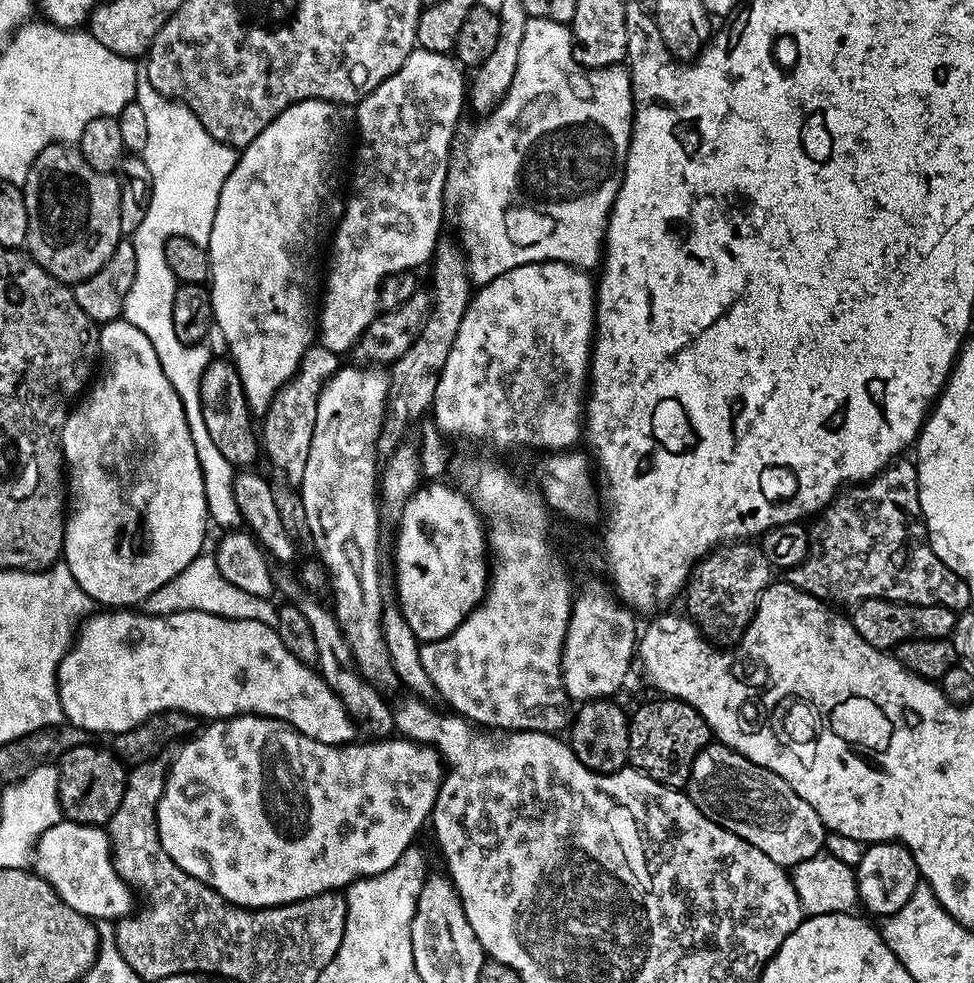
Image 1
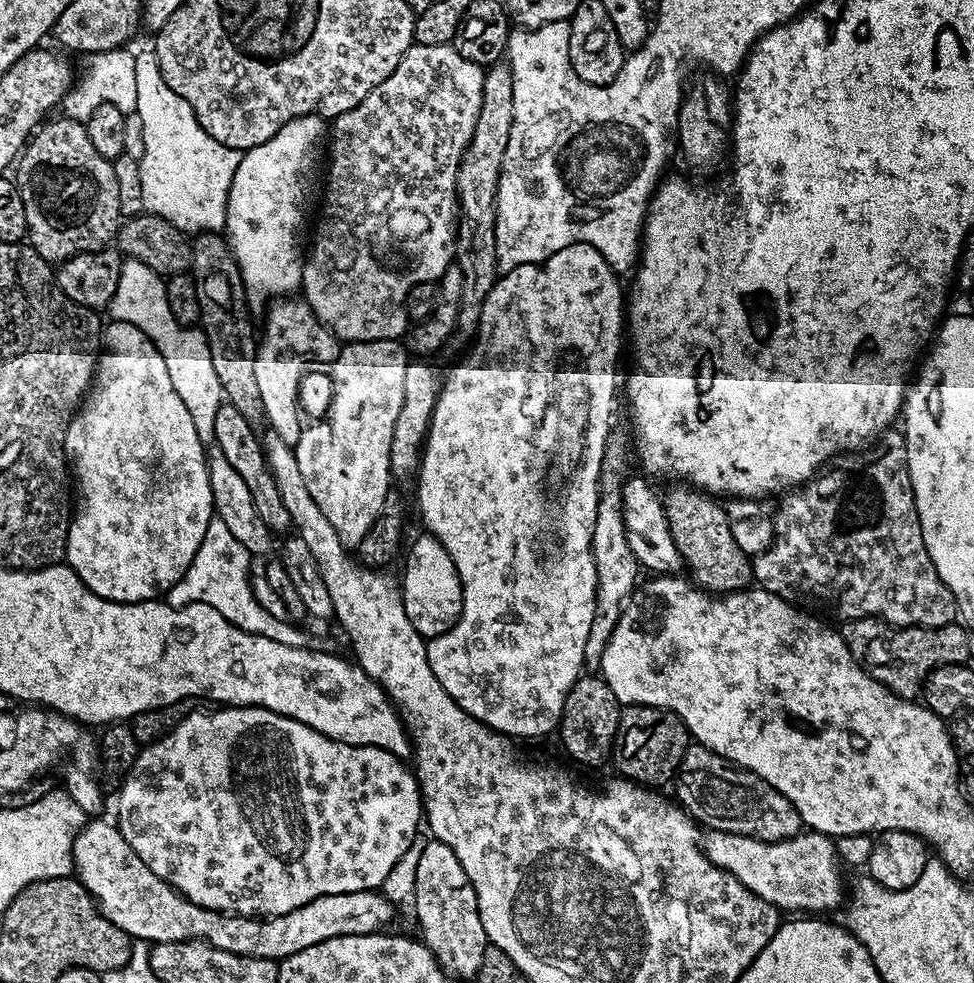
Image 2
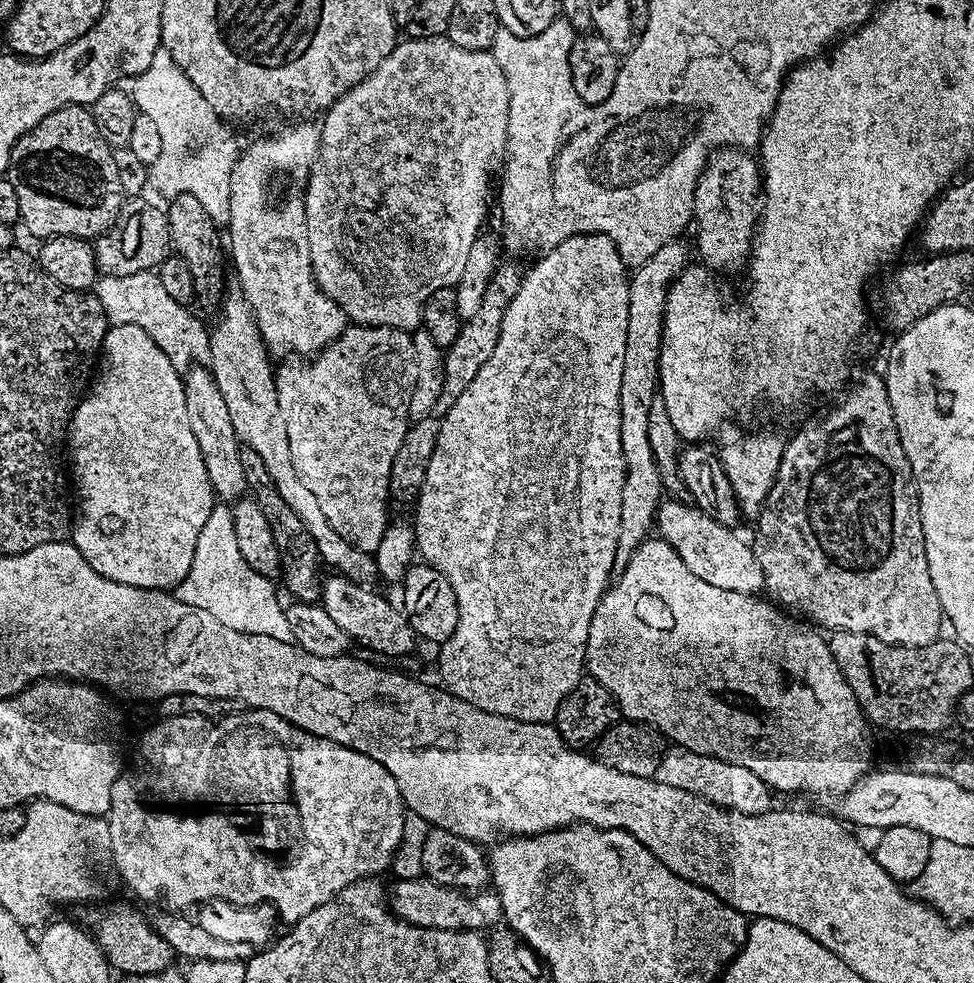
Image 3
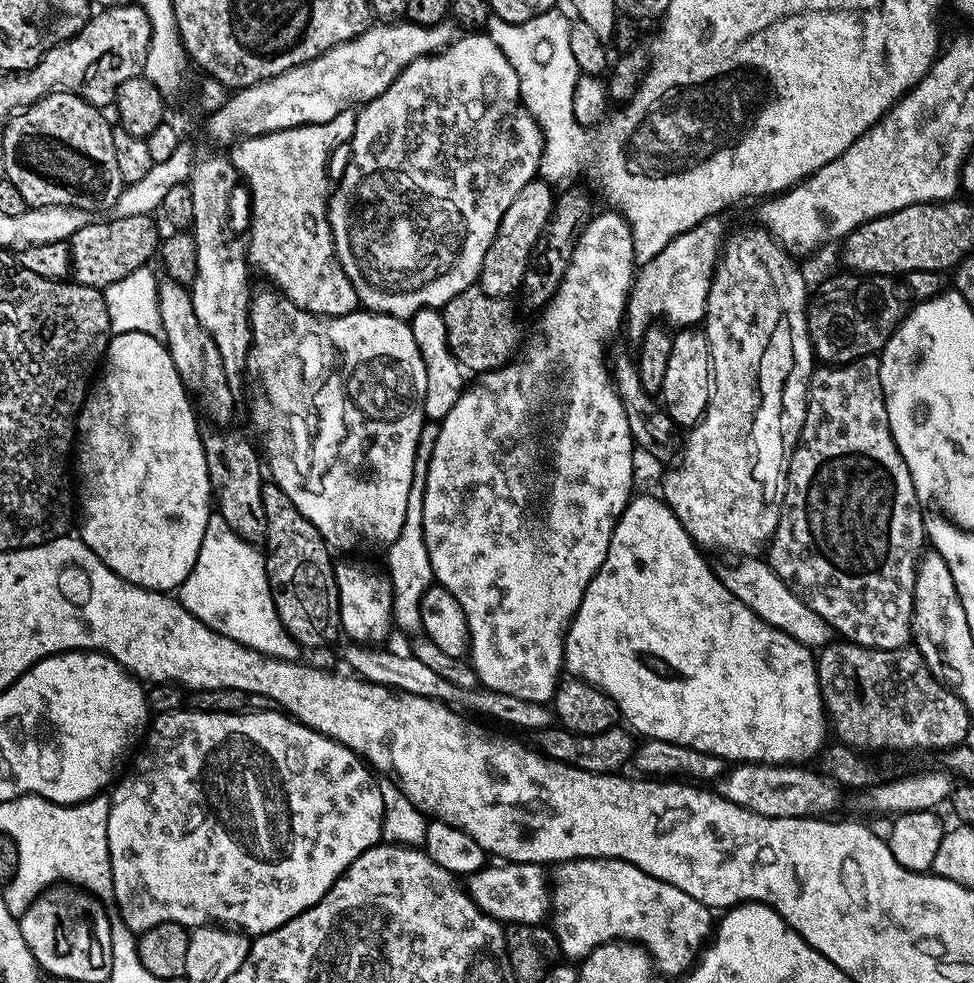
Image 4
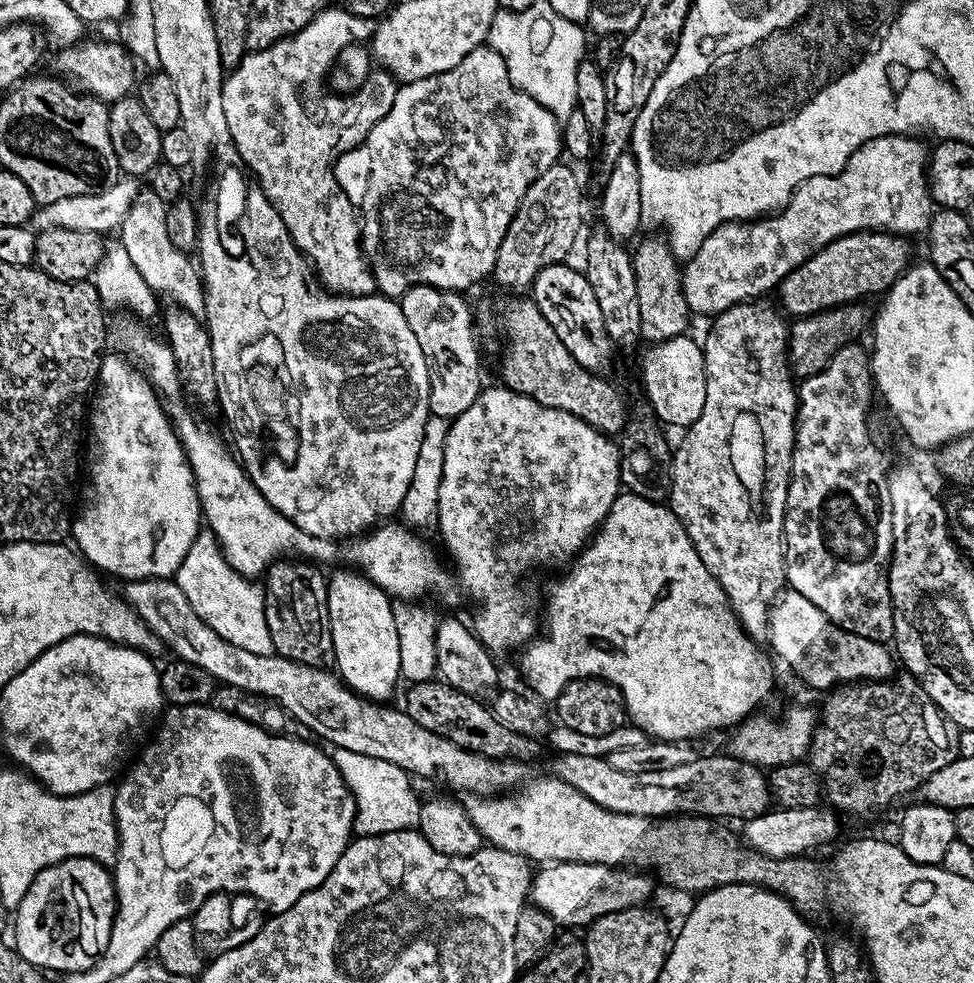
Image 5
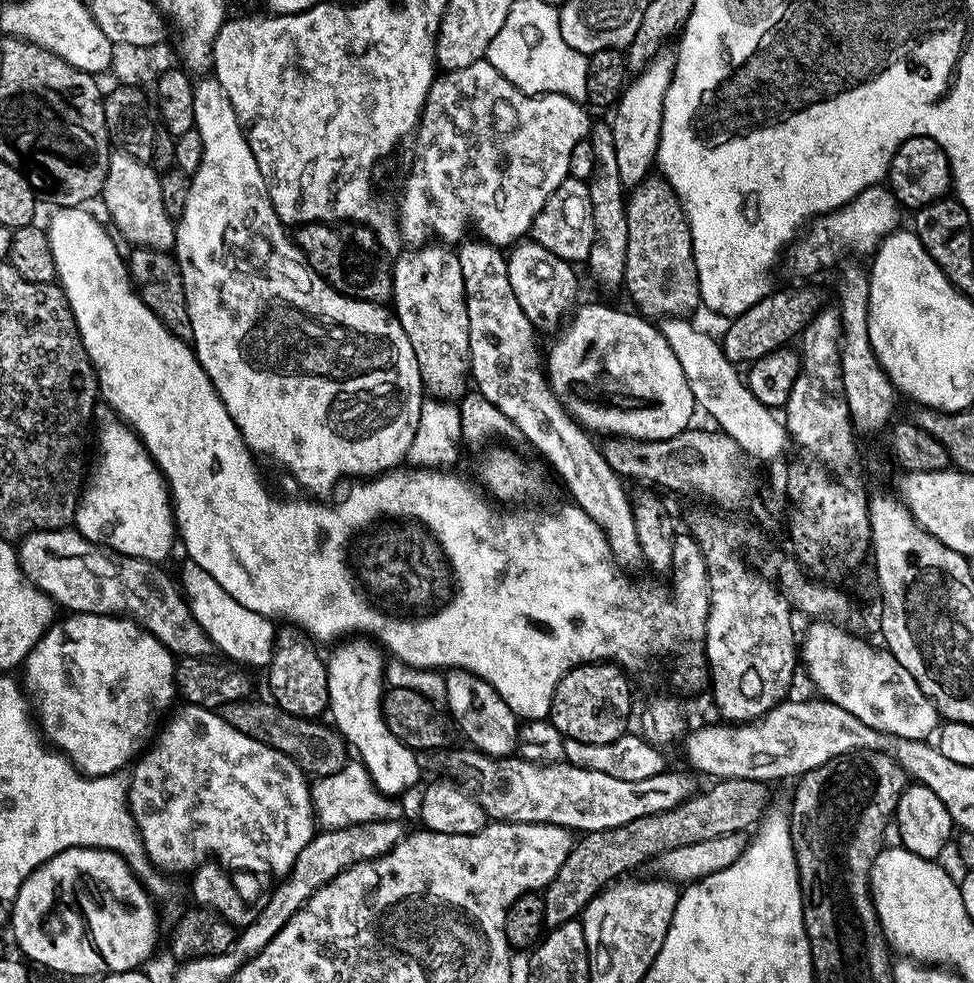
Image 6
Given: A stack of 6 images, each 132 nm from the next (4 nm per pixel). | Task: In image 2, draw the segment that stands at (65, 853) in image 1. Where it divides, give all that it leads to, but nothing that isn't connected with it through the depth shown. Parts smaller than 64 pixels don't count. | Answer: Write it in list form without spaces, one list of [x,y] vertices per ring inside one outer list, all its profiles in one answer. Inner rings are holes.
[[[100,818],[85,823],[72,847],[77,879],[86,886],[103,916],[140,942],[165,944],[204,939],[224,952],[279,961],[332,937],[375,935],[385,929],[382,927],[396,914],[395,907],[383,893],[373,889],[322,895],[284,915],[265,918],[210,911],[190,902],[154,874],[131,849],[115,823],[96,819]]]

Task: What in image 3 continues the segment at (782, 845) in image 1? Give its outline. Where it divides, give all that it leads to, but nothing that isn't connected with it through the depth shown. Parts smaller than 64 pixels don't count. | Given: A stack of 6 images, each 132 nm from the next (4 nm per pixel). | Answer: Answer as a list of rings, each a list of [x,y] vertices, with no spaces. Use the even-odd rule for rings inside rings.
[[[668,746],[664,749],[662,762],[658,762],[658,770],[655,777],[659,784],[674,786],[678,790],[686,790],[690,794],[700,796],[710,803],[718,805],[742,814],[762,814],[773,811],[773,789],[768,787],[754,770],[746,770],[746,766],[727,764],[713,756],[703,756],[697,752],[691,752],[689,748]]]

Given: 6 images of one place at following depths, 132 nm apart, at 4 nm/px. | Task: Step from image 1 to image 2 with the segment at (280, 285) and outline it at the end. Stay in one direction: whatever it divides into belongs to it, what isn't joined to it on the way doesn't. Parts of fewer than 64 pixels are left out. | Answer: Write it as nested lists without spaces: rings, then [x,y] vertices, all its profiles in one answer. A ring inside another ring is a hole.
[[[299,116],[286,122],[286,126],[282,126],[278,134],[274,134],[274,138],[262,142],[262,146],[247,149],[240,157],[240,165],[230,186],[223,231],[249,305],[267,305],[273,298],[284,298],[295,293],[292,291],[295,288],[297,291],[304,283],[306,236],[304,240],[303,232],[308,224],[308,211],[312,208],[312,187],[316,184],[316,171],[319,168],[321,171],[322,168],[320,139],[323,136],[325,139],[325,117]]]

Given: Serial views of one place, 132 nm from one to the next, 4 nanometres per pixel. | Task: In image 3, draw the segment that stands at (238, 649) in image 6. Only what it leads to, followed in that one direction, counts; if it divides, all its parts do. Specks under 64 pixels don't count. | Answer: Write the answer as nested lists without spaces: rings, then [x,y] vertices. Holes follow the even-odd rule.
[[[224,502],[215,503],[202,530],[199,531],[198,545],[195,546],[194,562],[190,574],[176,585],[174,594],[186,606],[206,610],[214,614],[222,626],[246,634],[266,634],[266,638],[278,638],[278,642],[293,643],[290,623],[287,622],[285,605],[276,597],[277,585],[262,574],[255,573],[242,558],[236,534],[231,507]]]

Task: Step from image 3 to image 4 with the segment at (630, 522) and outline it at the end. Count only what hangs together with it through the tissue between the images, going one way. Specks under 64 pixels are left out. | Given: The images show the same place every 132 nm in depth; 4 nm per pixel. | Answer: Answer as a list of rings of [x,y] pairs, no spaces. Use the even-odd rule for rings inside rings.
[[[719,215],[709,216],[698,226],[678,234],[650,262],[640,264],[635,273],[632,290],[628,294],[628,306],[626,309],[626,332],[632,342],[638,342],[646,330],[653,327],[657,322],[663,322],[672,330],[688,330],[699,325],[704,319],[706,310],[706,298],[708,297],[708,282],[712,279],[712,273],[716,271],[716,262],[720,258],[722,245],[726,240],[724,224]]]

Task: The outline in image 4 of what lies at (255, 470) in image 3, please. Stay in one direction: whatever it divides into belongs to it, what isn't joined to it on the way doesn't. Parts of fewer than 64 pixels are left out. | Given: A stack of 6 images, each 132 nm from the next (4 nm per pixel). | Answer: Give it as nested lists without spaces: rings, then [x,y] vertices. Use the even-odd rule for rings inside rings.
[[[264,482],[261,486],[262,507],[266,510],[266,555],[264,565],[268,571],[268,585],[274,598],[274,606],[278,610],[278,618],[282,626],[296,640],[301,649],[324,648],[336,640],[336,635],[341,635],[340,603],[336,589],[336,569],[334,560],[331,560],[330,549],[325,544],[322,534],[318,534],[315,526],[286,498],[286,494],[276,484]]]

